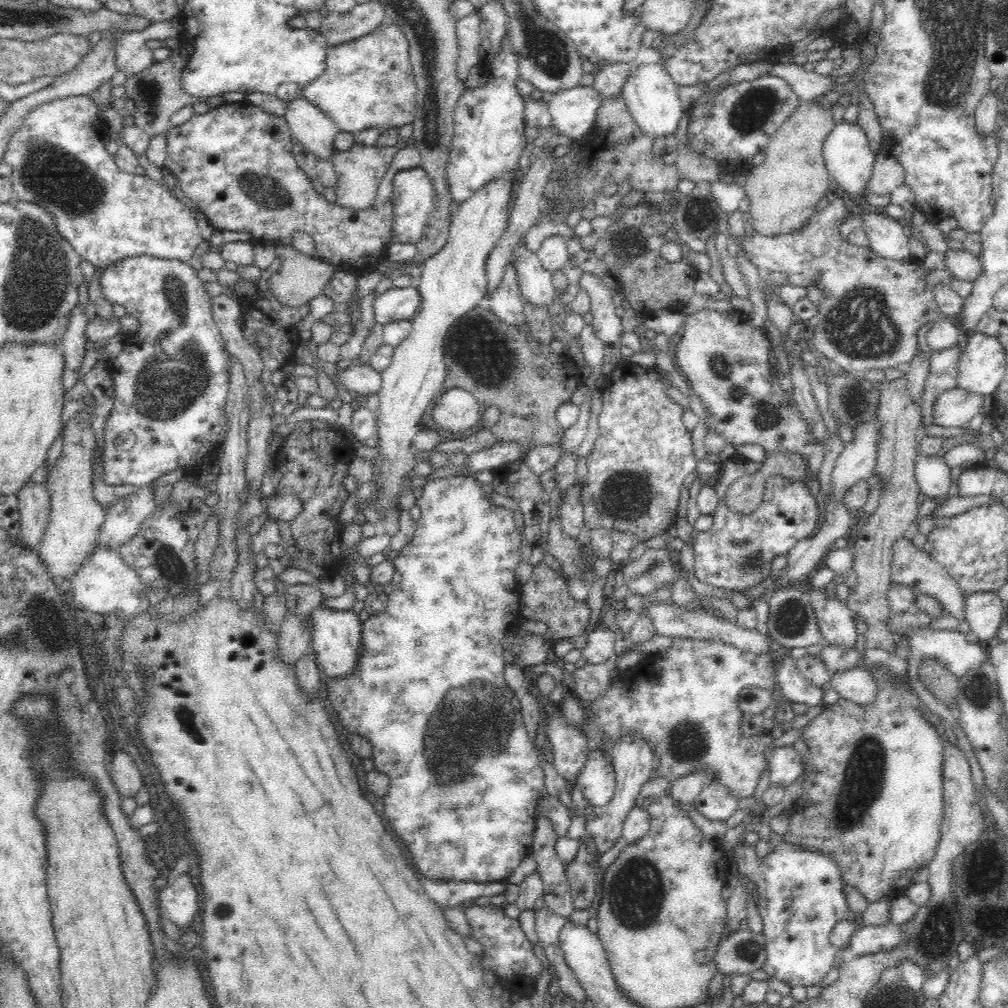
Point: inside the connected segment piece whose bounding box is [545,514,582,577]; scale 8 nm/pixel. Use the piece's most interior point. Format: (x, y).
(564, 548)

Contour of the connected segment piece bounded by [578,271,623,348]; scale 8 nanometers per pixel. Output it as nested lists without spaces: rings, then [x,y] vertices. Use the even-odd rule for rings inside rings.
[[[583,272],[578,286],[584,290],[591,301],[591,328],[594,335],[602,340],[606,347],[620,347],[619,338],[623,333],[621,319],[615,314],[612,289],[598,275]]]

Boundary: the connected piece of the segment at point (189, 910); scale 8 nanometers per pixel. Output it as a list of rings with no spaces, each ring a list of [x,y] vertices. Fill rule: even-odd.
[[[188,870],[180,878],[166,880],[158,895],[162,913],[184,934],[200,911],[196,886]]]

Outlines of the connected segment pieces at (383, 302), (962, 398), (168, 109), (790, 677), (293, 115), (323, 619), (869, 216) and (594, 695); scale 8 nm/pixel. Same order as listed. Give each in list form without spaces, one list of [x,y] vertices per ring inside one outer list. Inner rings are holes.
[[[392,287],[386,293],[376,296],[374,300],[374,321],[377,326],[408,320],[419,312],[421,298],[415,287]]]
[[[954,387],[936,397],[933,417],[936,425],[947,428],[960,428],[977,414],[983,407],[983,395]]]
[[[178,45],[166,60],[155,62],[150,68],[136,74],[128,74],[120,84],[126,91],[124,97],[134,103],[134,110],[130,114],[133,124],[150,135],[150,138],[164,135],[172,127],[171,116],[182,107],[192,106],[192,96],[181,87],[181,72],[191,51],[192,45]]]
[[[785,650],[778,657],[778,662],[774,663],[775,677],[782,696],[790,703],[804,703],[810,707],[822,704],[822,687],[814,686],[806,680],[797,669],[796,661],[790,651]]]
[[[302,96],[298,97],[287,103],[284,117],[294,141],[312,152],[316,162],[331,161],[338,153],[334,139],[340,130],[316,105],[309,103]]]
[[[319,605],[308,615],[308,619],[312,625],[309,650],[314,651],[319,669],[329,678],[344,678],[346,674],[350,674],[354,670],[362,640],[362,623],[358,620],[358,615],[351,610],[334,610]]]
[[[867,208],[862,229],[866,231],[871,249],[888,260],[904,260],[911,256],[906,227],[884,213]]]
[[[614,657],[602,664],[586,664],[578,666],[570,676],[573,693],[582,704],[589,704],[606,694],[610,683]]]

